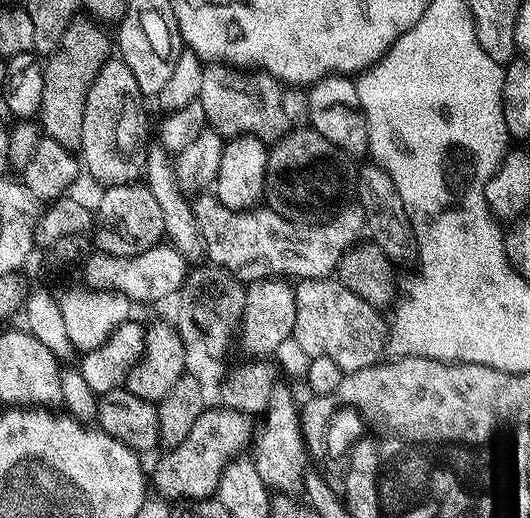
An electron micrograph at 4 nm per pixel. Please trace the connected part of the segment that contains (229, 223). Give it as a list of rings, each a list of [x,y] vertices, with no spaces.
[[[199,194],[191,200],[193,218],[197,218],[197,230],[201,230],[203,251],[210,263],[229,270],[238,280],[269,280],[275,278],[294,278],[296,281],[313,278],[328,279],[338,269],[341,258],[349,249],[364,239],[367,219],[358,203],[351,202],[339,209],[334,216],[322,222],[290,220],[277,214],[272,208],[256,206],[242,208],[240,212],[225,206],[214,194]]]

